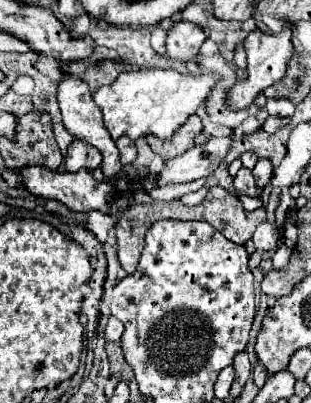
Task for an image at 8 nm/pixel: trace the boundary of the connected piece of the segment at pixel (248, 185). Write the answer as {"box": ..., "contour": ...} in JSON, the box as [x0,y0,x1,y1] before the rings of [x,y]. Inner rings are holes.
{"box":[234,167,260,197],"contour":[[[244,167],[234,177],[234,189],[236,189],[236,195],[250,195],[250,197],[260,195],[260,191],[258,191],[258,187],[254,183],[252,171],[250,169],[244,169]]]}

